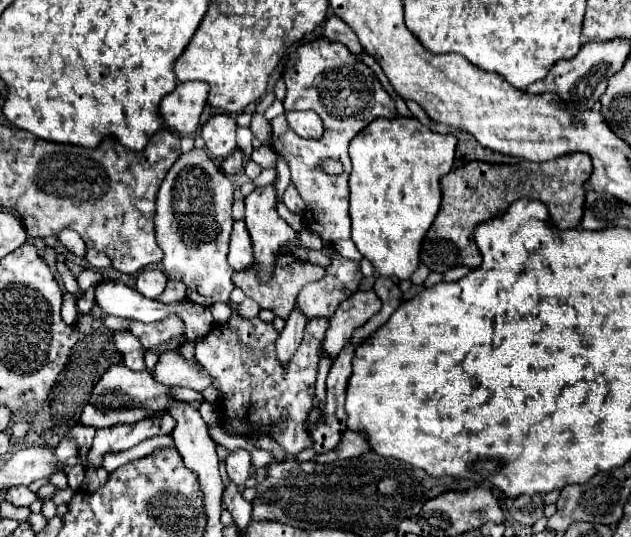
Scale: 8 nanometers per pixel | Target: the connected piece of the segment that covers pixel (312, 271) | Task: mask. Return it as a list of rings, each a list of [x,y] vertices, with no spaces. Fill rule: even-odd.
[[[280,252],[278,260],[276,260],[276,270],[272,272],[272,282],[256,282],[256,274],[252,274],[252,266],[246,268],[246,270],[242,270],[242,272],[234,272],[232,282],[234,282],[234,286],[242,288],[248,298],[256,300],[262,308],[270,308],[270,310],[272,310],[276,316],[280,316],[280,318],[288,318],[288,314],[290,314],[292,308],[294,308],[294,302],[296,302],[296,296],[298,296],[300,288],[302,288],[304,284],[314,282],[314,280],[320,280],[320,278],[324,278],[324,268],[322,268],[322,266],[316,266],[316,264],[310,264],[310,262],[300,262],[300,260],[298,260],[296,256],[292,256],[292,254]],[[286,260],[292,262],[292,264],[284,264],[284,266],[282,266],[280,262],[286,262]]]

